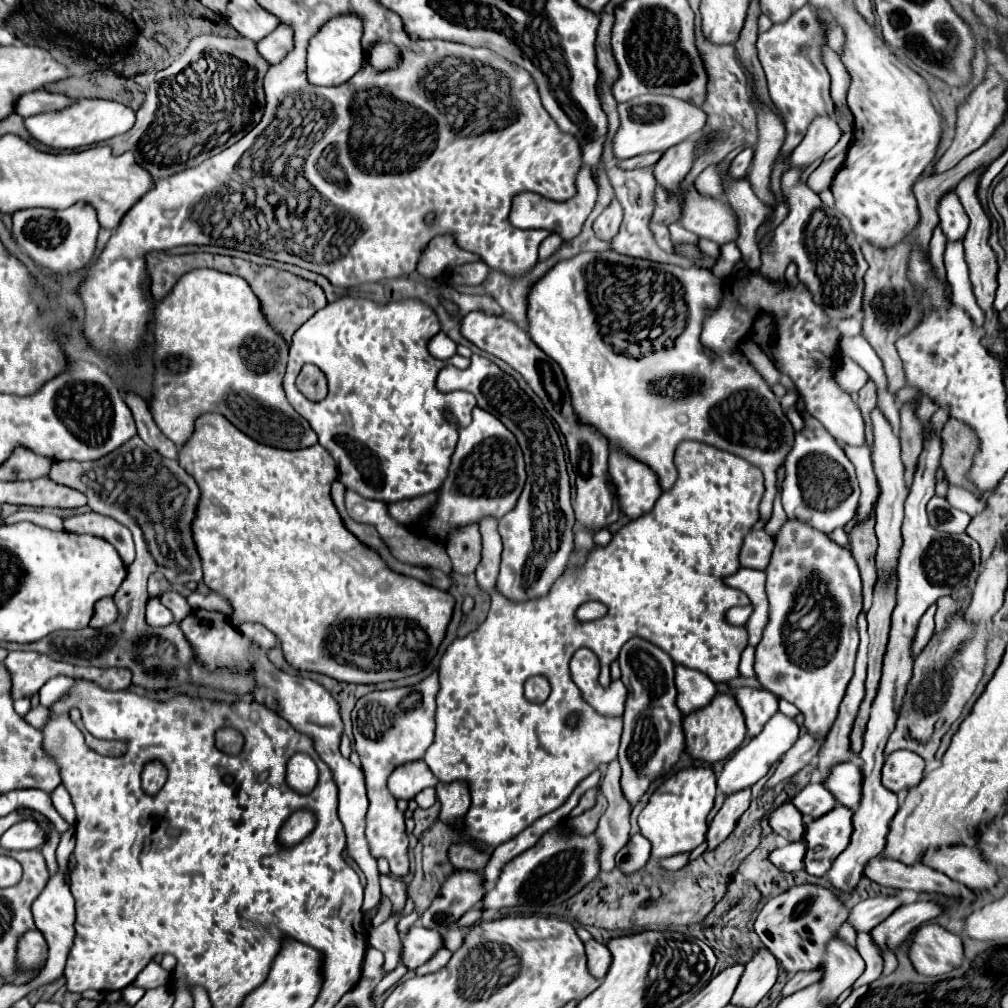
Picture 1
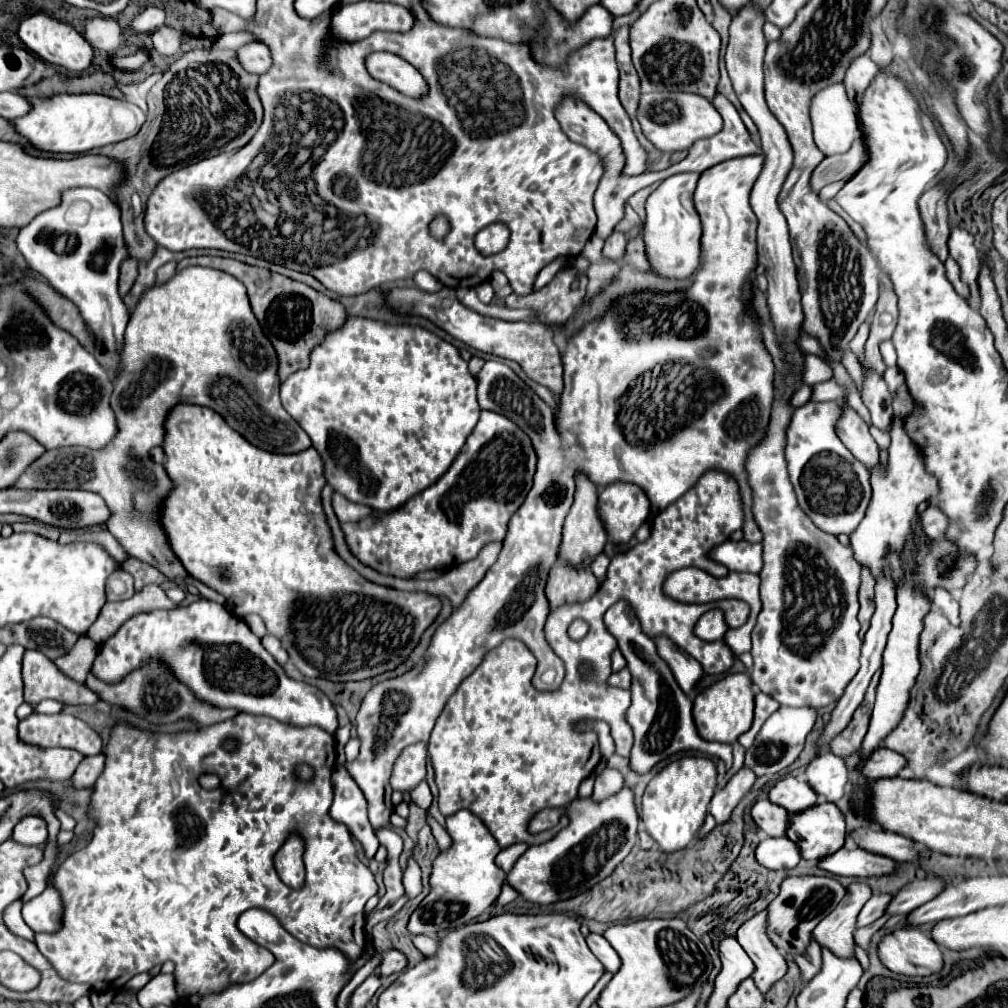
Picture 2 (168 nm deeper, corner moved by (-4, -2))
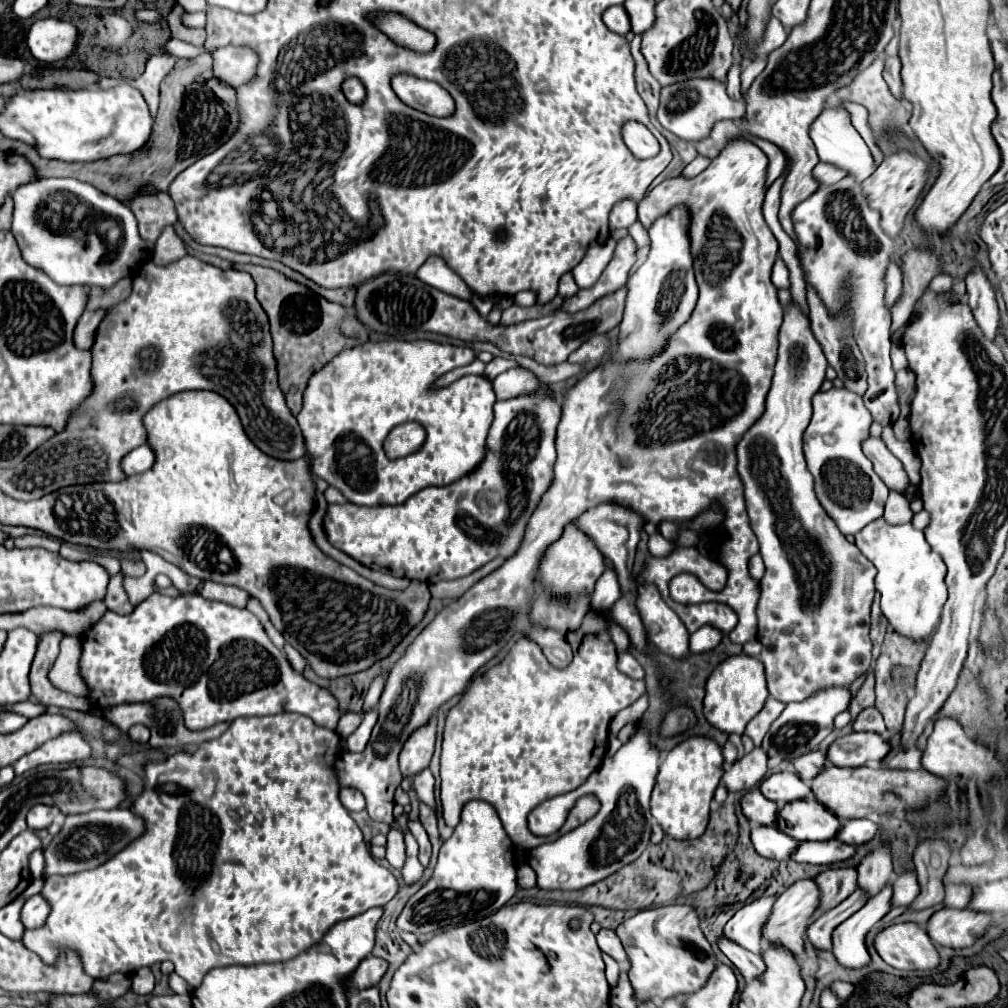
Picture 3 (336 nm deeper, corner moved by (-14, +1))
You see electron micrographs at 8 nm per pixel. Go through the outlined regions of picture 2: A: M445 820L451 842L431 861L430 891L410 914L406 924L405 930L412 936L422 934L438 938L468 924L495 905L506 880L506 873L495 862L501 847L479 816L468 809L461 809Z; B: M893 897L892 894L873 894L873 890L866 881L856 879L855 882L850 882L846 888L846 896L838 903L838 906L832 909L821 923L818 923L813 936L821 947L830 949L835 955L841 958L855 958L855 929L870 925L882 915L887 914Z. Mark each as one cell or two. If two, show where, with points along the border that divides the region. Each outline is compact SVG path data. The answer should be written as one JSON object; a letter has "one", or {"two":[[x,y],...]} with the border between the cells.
{"A":"one","B":{"two":[[872,893],[859,910],[855,922],[857,927]]}}

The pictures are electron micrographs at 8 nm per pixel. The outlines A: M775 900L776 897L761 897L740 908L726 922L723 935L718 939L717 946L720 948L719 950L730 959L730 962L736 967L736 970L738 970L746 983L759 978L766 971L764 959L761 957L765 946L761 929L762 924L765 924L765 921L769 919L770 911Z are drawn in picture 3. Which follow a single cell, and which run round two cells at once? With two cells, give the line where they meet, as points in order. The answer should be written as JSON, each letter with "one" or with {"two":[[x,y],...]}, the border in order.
{"A":{"two":[[722,936],[741,946],[760,956]]}}

